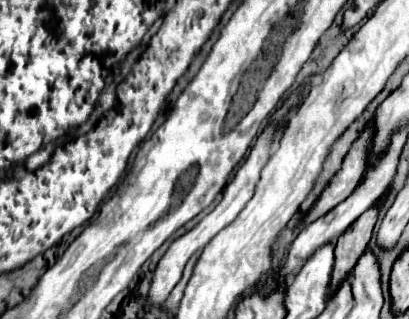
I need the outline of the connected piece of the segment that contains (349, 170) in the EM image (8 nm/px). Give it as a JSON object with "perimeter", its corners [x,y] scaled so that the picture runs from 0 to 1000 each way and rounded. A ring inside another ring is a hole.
{"perimeter":[[[910,382],[885,414],[870,458],[851,476],[851,495],[841,495],[841,520],[831,527],[831,545],[822,545],[822,558],[812,558],[802,596],[792,596],[792,608],[782,614],[782,633],[773,633],[773,658],[763,658],[763,690],[792,677],[802,658],[812,658],[812,646],[822,646],[841,621],[851,621],[851,608],[861,608],[866,589],[875,583],[880,533],[890,533],[890,439],[900,445],[905,401],[910,401]]]}

